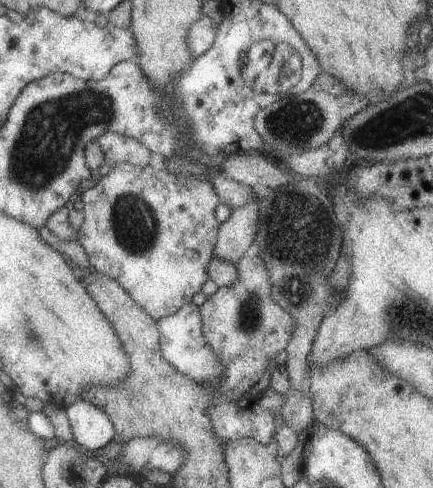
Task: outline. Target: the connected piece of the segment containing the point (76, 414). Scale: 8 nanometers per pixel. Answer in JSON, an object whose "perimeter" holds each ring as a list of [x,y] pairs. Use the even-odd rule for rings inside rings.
{"perimeter":[[[81,398],[67,406],[67,415],[72,440],[87,450],[97,450],[110,442],[115,434],[109,417],[96,406]]]}

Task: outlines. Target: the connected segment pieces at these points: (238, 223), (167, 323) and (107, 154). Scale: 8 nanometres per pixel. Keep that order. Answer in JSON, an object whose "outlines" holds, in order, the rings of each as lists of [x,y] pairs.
{"outlines":[[[[253,194],[251,202],[241,208],[231,208],[228,218],[218,226],[212,256],[235,265],[239,259],[253,249],[253,238],[257,232],[258,196]]],[[[185,303],[180,306],[173,314],[161,317],[156,320],[157,330],[159,330],[159,350],[161,354],[177,372],[187,376],[200,385],[205,384],[208,380],[214,379],[214,387],[221,384],[221,372],[223,366],[219,358],[213,354],[209,344],[205,342],[201,332],[201,316],[199,308],[194,303]]],[[[105,130],[96,138],[96,141],[107,166],[112,167],[121,163],[131,166],[147,166],[149,162],[151,151],[134,138]]]]}

